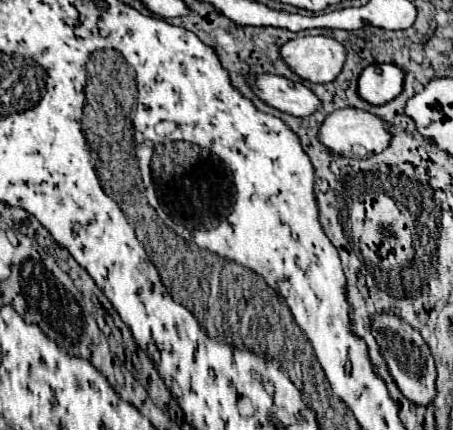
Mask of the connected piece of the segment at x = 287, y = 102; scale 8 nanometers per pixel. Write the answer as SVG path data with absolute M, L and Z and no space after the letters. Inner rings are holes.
M255 75L255 93L271 107L277 107L295 117L313 115L321 105L319 97L307 85L279 75Z

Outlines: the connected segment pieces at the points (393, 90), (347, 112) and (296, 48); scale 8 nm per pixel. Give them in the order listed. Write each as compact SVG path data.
M395 63L369 65L359 77L359 95L365 101L379 105L395 99L403 91L405 73Z
M345 107L345 109L331 113L325 119L325 123L321 125L321 131L319 131L319 139L329 151L333 151L337 155L347 155L353 159L367 159L367 157L387 149L393 135L391 135L391 123L387 123L385 119L373 115L365 109L359 109L359 107Z
M309 35L287 41L279 53L301 79L311 83L327 83L339 75L347 49L333 37Z

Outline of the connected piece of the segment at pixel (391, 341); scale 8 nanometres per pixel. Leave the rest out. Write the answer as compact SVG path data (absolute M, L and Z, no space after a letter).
M377 313L373 315L373 333L377 335L377 343L381 347L381 353L389 365L389 371L395 379L395 383L399 385L401 393L413 401L415 405L429 405L435 395L435 381L437 381L437 369L435 369L435 361L431 359L429 363L429 347L423 341L421 333L415 331L409 323L405 323L403 319L399 319L397 315L391 313Z

